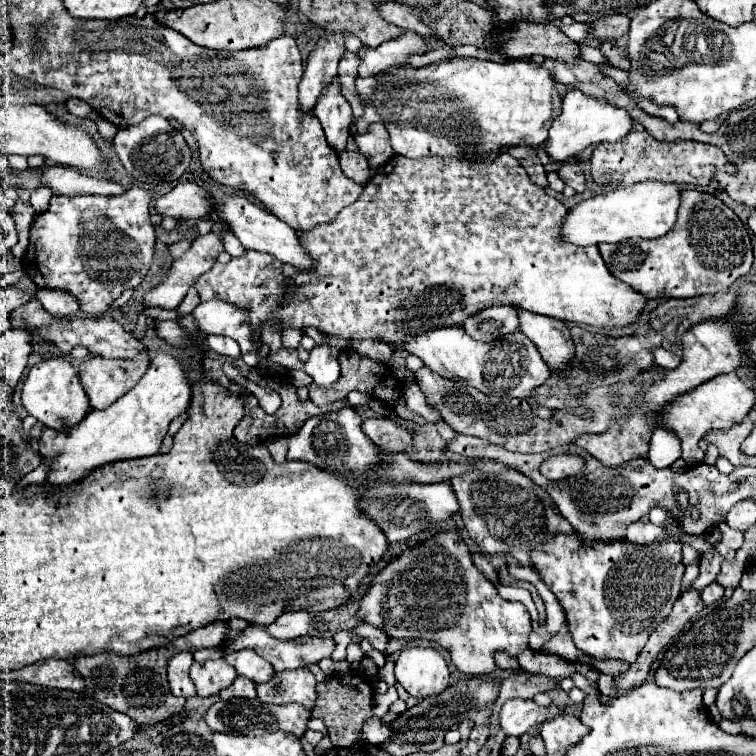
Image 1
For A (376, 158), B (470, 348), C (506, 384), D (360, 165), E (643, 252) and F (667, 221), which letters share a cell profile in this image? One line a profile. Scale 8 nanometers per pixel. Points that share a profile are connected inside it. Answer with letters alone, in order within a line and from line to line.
A
B C
D
E
F

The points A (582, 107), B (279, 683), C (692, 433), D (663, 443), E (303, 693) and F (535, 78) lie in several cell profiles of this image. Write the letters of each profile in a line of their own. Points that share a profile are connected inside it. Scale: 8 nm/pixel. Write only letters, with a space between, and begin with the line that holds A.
A
B E
C
D
F

